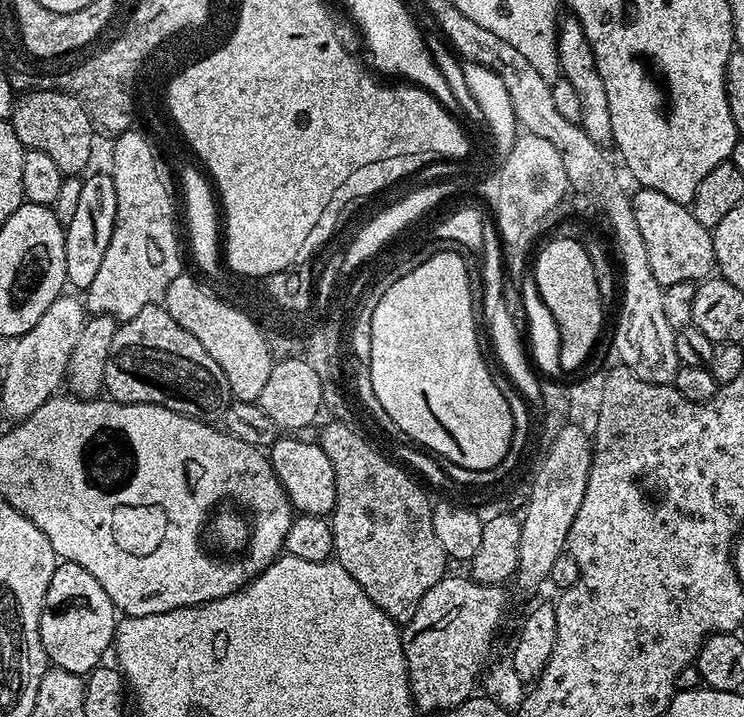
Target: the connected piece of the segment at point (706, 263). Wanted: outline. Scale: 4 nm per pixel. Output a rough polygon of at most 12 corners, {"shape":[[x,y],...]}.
{"shape":[[637,187],[634,218],[662,286],[716,266],[711,231],[691,207]]}

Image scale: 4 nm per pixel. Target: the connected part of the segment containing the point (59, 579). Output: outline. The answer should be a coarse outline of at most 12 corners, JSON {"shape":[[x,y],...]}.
{"shape":[[57,563],[42,606],[48,663],[86,677],[118,613],[82,566]]}

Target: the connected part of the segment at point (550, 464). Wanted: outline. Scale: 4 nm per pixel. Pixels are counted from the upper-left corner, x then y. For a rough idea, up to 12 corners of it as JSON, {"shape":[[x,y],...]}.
{"shape":[[569,422],[522,508],[514,584],[536,588],[567,549],[592,441]]}

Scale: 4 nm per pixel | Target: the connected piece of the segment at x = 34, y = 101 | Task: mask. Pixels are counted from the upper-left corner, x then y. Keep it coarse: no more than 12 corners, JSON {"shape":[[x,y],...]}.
{"shape":[[24,92],[10,123],[65,177],[92,160],[94,131],[69,92]]}

